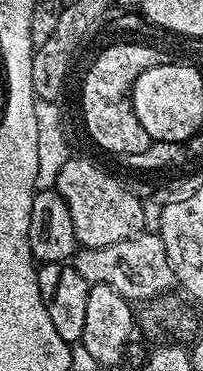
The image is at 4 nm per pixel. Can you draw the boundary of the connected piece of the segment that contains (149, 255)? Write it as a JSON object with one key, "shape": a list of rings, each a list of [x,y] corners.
{"shape":[[[148,230],[142,231],[132,240],[111,242],[102,248],[81,248],[74,252],[71,263],[91,286],[95,284],[111,286],[124,300],[130,302],[156,301],[153,300],[156,296],[163,295],[175,284],[173,267],[167,258],[167,250],[163,250],[161,237],[154,233],[152,236]]]}

